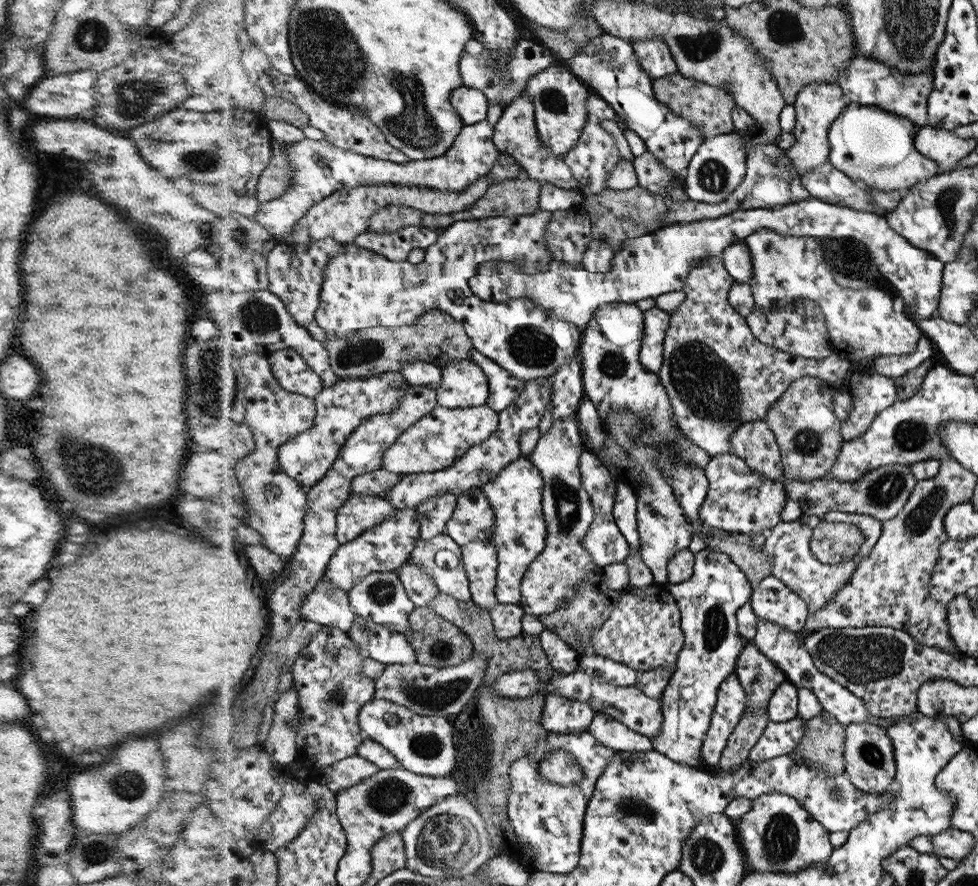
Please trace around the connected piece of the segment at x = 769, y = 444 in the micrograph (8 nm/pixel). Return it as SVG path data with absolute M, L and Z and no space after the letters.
M765 419L742 424L730 436L729 444L734 454L746 460L754 471L781 480L784 468L780 445Z

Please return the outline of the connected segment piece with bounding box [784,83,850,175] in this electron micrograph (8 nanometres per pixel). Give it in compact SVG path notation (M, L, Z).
M814 83L802 87L797 100L792 104L796 110L796 128L792 132L796 142L794 146L784 149L788 151L788 156L792 157L794 165L802 175L829 160L829 128L833 126L834 120L842 115L849 103L849 97L845 96L845 92L837 84Z

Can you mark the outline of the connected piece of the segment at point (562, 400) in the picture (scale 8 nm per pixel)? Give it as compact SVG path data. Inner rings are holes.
M572 356L566 365L550 378L553 381L552 420L570 417L575 414L585 399L584 370L580 358Z

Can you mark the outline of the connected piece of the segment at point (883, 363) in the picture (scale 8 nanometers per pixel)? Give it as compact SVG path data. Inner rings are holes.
M922 336L916 350L912 353L876 357L873 360L872 368L875 372L896 380L936 354L937 351L933 347L934 344L927 337Z

